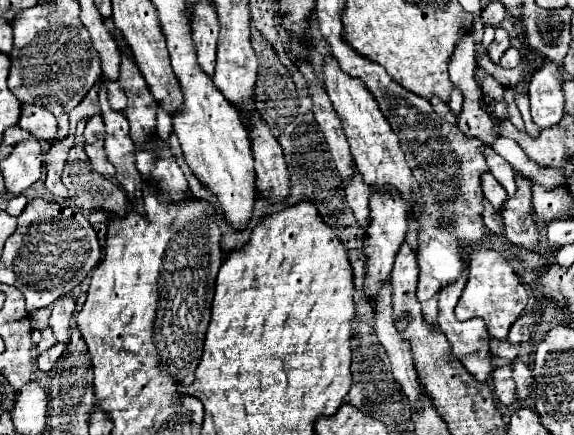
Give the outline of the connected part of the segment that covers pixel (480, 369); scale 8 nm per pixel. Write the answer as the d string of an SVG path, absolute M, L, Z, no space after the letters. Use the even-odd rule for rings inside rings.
M462 272L462 276L460 276L456 282L448 284L448 286L440 292L438 326L440 326L440 330L446 334L446 338L448 338L448 342L450 342L450 348L452 348L452 352L454 352L454 358L458 358L458 360L464 364L464 368L466 368L476 380L486 382L488 376L492 374L492 354L490 354L490 348L488 348L490 334L488 334L482 318L470 318L470 320L466 320L466 322L460 322L460 320L456 320L456 316L454 316L454 306L456 306L458 298L460 298L464 286L466 286L466 276L468 276L468 272Z

